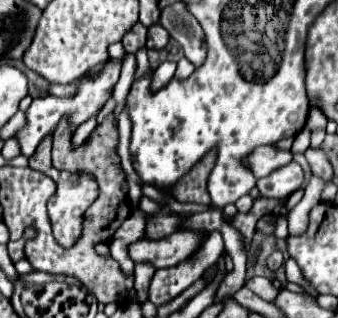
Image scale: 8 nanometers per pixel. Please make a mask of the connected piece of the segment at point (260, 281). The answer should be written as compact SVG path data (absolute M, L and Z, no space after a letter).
M253 277L253 279L247 281L247 287L249 287L255 295L259 295L261 299L265 299L265 301L273 301L275 295L279 293L279 291L271 285L271 281L269 281L267 277Z

